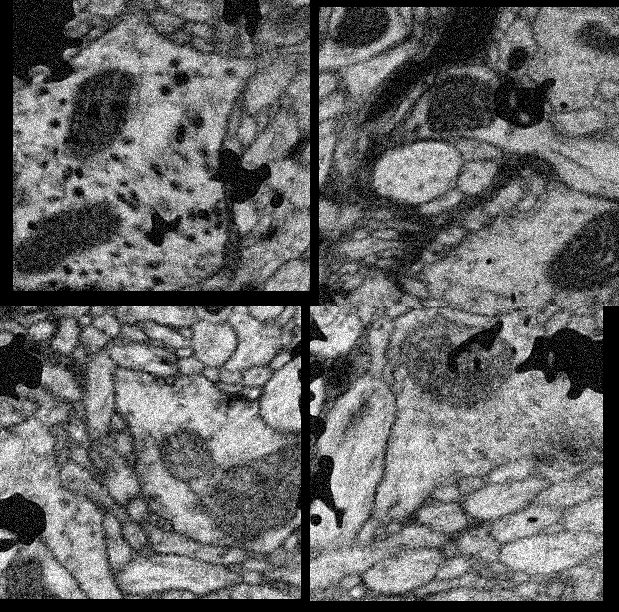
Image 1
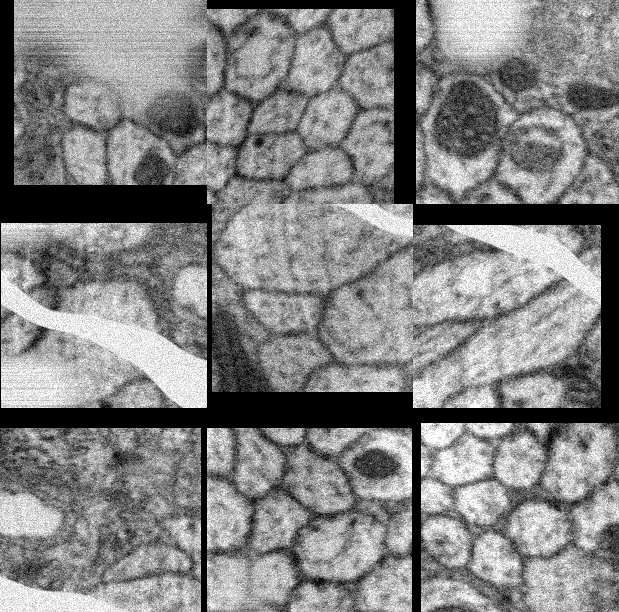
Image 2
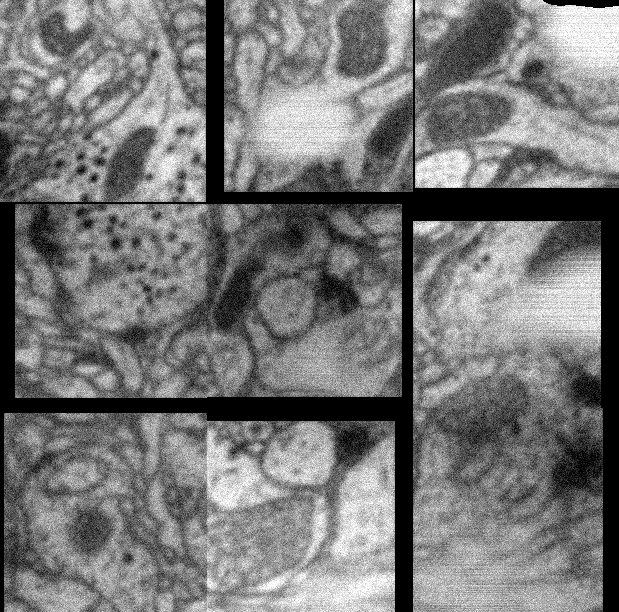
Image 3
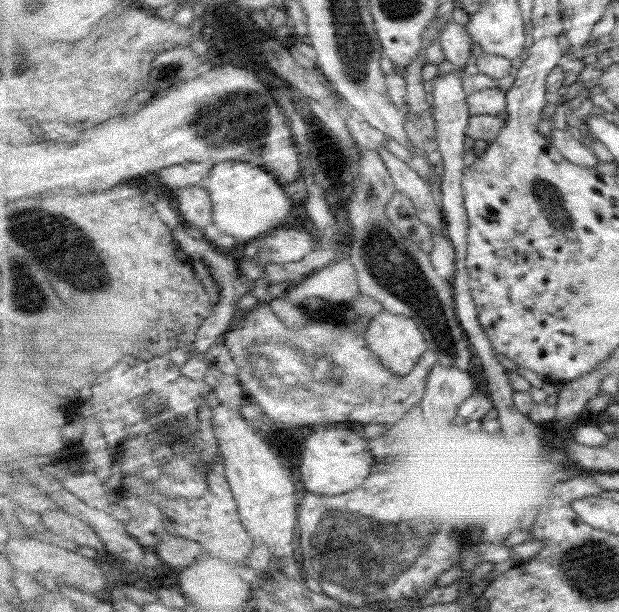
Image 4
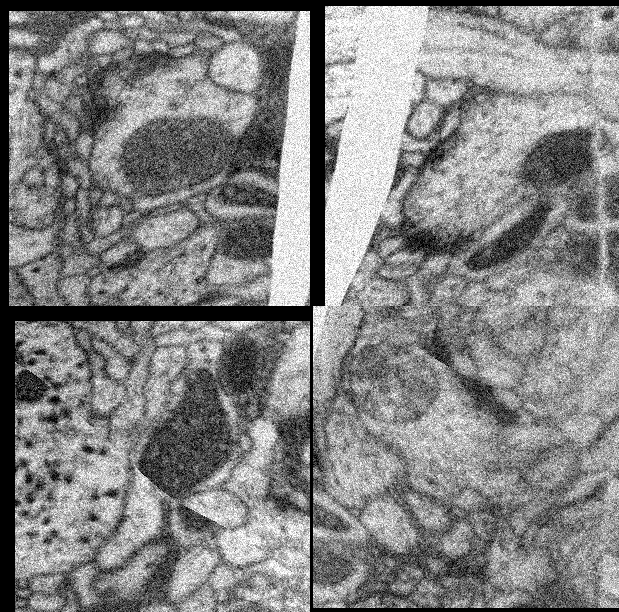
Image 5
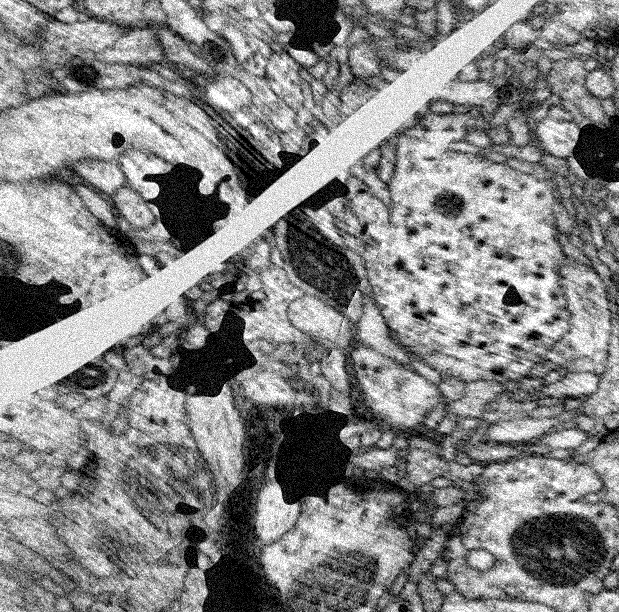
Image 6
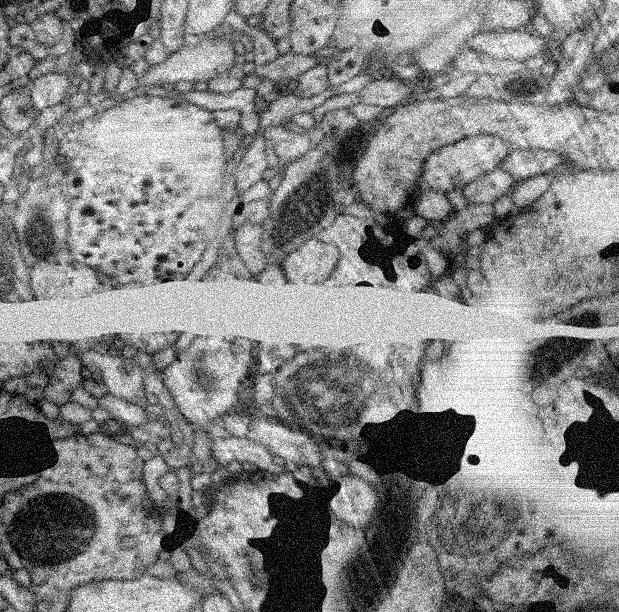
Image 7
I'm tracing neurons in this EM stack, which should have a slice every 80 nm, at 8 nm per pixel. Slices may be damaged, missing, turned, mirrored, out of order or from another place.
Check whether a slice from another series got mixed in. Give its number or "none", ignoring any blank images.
2

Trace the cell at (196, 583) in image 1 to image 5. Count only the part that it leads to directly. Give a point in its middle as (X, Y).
(171, 229)

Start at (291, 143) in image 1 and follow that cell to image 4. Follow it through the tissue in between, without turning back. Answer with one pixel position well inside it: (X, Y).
(406, 182)

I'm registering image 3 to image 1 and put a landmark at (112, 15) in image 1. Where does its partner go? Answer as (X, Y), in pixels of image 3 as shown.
(143, 76)

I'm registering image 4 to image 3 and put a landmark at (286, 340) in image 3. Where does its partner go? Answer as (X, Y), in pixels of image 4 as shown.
(397, 378)

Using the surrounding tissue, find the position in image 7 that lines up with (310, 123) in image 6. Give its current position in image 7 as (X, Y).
(285, 121)

